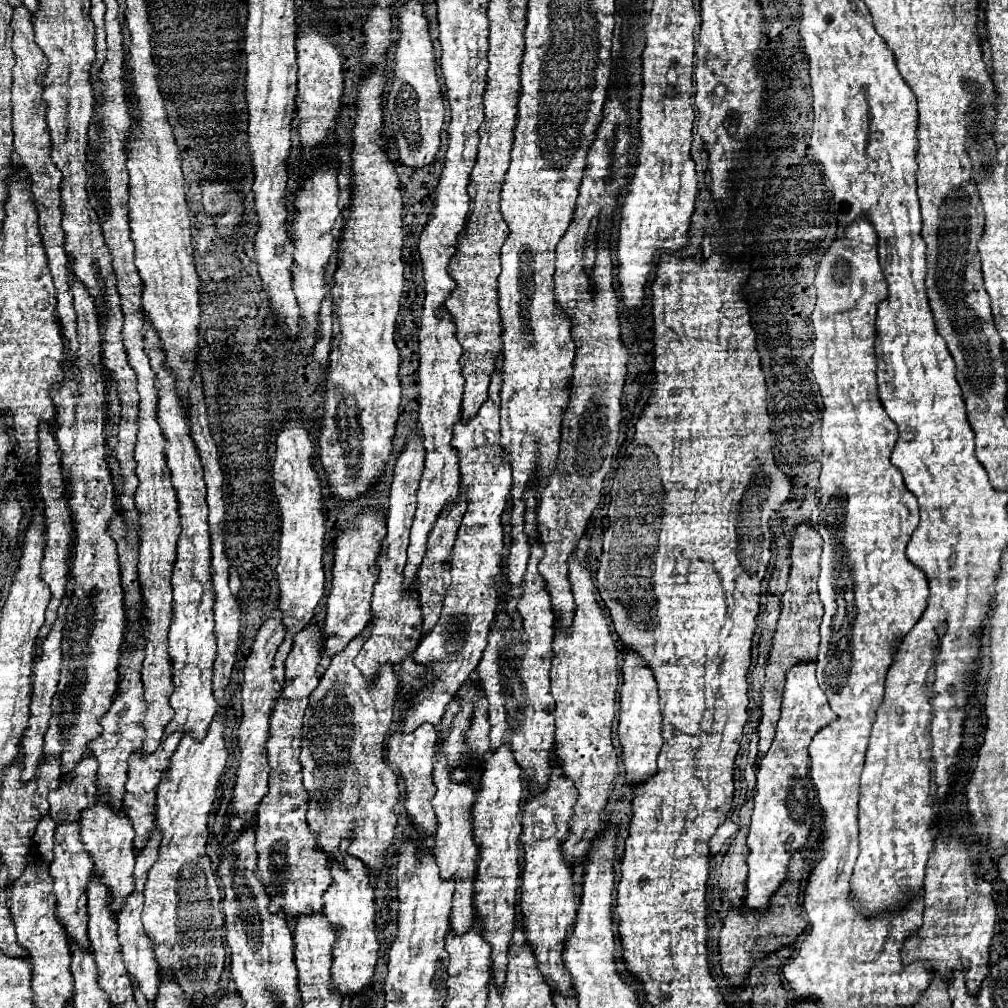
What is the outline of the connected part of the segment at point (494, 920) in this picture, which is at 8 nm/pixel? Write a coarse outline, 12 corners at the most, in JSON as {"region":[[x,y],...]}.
{"region":[[509,744],[483,764],[473,906],[505,982],[519,888],[523,776]]}

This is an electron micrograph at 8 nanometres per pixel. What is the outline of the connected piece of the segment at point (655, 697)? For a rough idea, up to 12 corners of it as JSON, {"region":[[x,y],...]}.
{"region":[[625,650],[619,740],[629,784],[663,744],[653,670]]}

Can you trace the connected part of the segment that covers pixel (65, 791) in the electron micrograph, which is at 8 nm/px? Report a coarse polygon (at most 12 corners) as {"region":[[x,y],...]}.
{"region":[[91,752],[49,792],[55,822],[77,820],[97,794]]}

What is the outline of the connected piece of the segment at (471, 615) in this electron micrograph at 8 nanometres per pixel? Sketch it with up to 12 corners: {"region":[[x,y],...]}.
{"region":[[495,370],[473,418],[455,420],[467,512],[451,588],[413,652],[437,674],[403,732],[439,724],[495,618],[501,512],[511,492]]}

